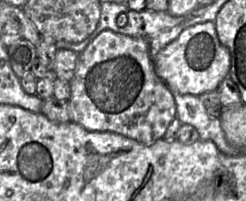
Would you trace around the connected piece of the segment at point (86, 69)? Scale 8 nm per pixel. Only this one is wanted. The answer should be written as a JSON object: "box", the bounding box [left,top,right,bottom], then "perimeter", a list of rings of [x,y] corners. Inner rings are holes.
{"box":[69,29,176,143],"perimeter":[[[108,29],[102,31],[78,54],[75,73],[69,84],[71,122],[90,132],[110,132],[139,143],[154,143],[163,139],[168,125],[176,117],[172,91],[157,76],[149,44],[144,38],[134,38]]]}

